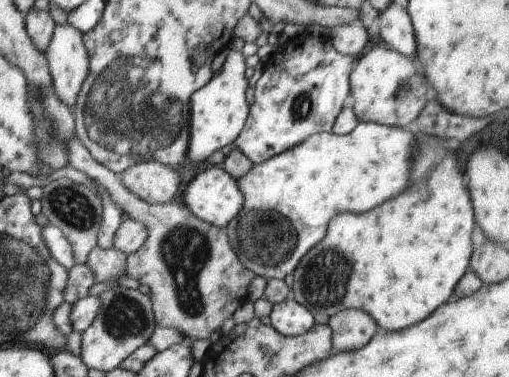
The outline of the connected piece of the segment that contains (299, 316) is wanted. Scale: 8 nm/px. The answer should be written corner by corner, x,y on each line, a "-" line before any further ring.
293,296
272,304
271,325
284,336
300,336
314,326
313,314

